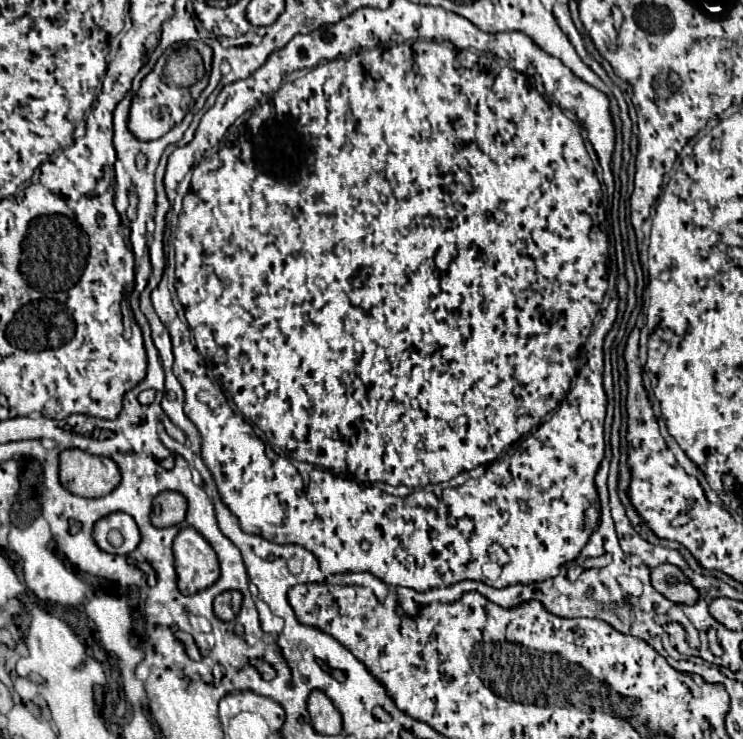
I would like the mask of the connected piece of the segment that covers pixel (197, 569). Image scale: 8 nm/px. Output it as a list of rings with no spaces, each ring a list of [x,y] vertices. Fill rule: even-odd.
[[[184,527],[174,539],[174,567],[184,595],[210,587],[220,577],[220,565],[210,543],[194,529]]]

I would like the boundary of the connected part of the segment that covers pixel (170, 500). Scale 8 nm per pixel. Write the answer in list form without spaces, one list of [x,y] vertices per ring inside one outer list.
[[[162,491],[154,499],[152,507],[152,523],[156,527],[172,527],[184,521],[186,515],[186,499],[178,491]]]

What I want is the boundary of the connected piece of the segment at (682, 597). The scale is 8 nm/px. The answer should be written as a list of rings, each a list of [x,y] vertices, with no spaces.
[[[676,565],[654,567],[650,579],[652,579],[652,587],[674,603],[692,605],[698,599],[698,591],[690,585],[686,575]]]

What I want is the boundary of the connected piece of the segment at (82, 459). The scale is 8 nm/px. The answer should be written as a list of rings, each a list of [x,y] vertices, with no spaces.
[[[66,449],[60,453],[60,481],[74,495],[104,497],[120,485],[120,471],[110,457]]]

